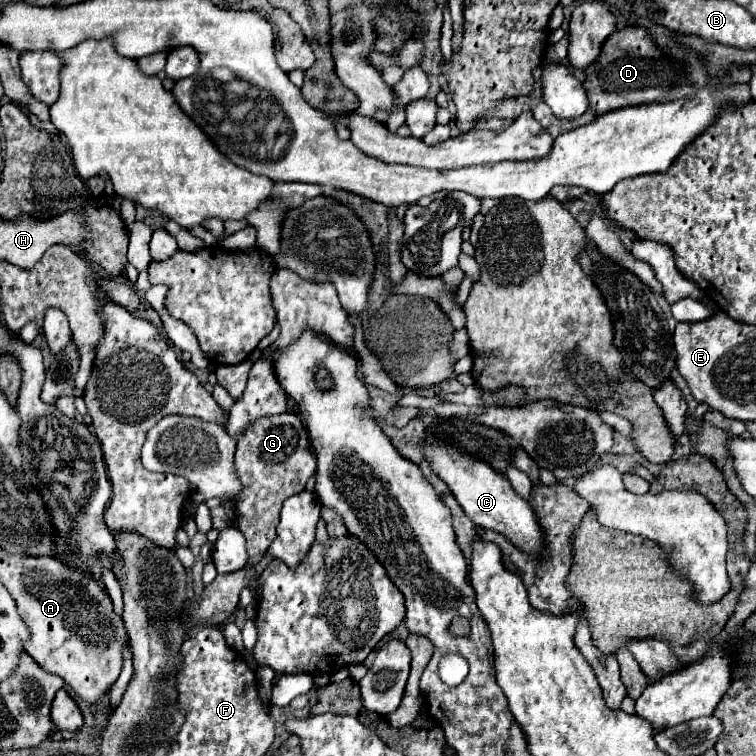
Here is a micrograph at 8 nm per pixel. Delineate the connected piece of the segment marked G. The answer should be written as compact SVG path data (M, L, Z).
M294 412L260 418L236 444L236 472L244 482L244 494L236 502L242 512L238 528L246 536L248 554L264 554L276 538L282 502L304 490L308 478L316 472L316 458L310 452L308 430Z

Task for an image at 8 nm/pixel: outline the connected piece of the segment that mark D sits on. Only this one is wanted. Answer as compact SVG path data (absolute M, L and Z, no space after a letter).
M628 24L622 30L610 34L602 44L598 58L584 70L586 92L594 116L606 114L610 110L650 104L658 98L682 88L690 76L690 64L680 62L666 54L652 38L650 30L638 24Z

